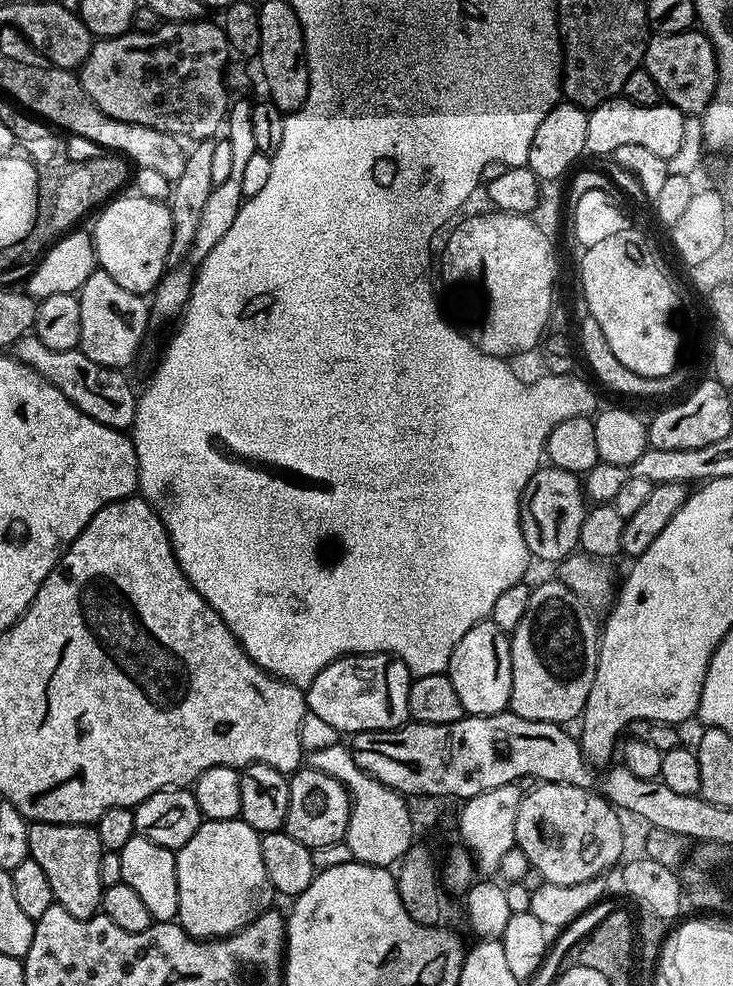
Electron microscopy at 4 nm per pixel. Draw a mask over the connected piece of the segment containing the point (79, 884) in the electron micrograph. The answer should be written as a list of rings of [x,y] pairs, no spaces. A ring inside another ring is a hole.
[[[29,823],[29,857],[42,866],[50,882],[55,903],[79,920],[88,920],[100,912],[100,899],[104,893],[102,878],[98,878],[98,865],[102,863],[104,847],[95,827],[90,824],[37,824]]]

